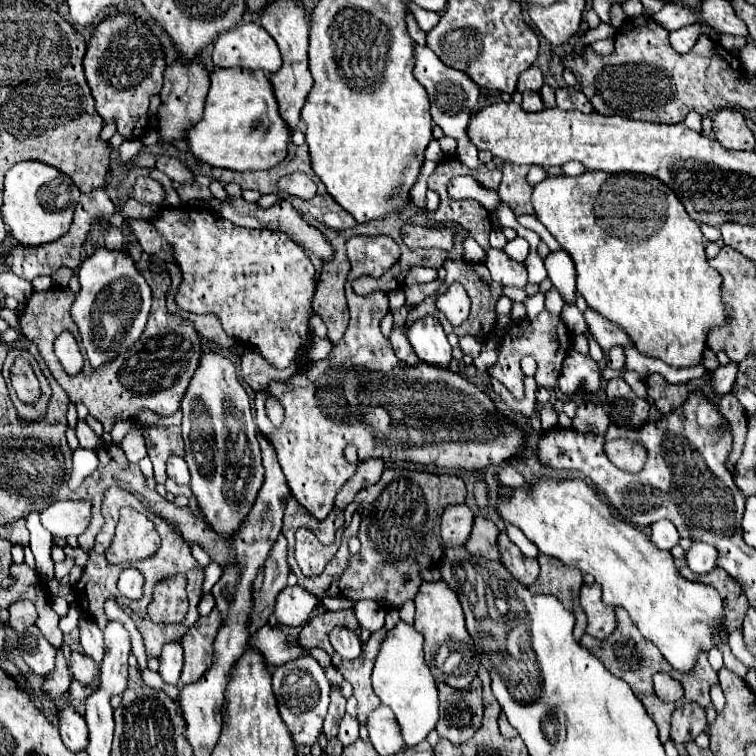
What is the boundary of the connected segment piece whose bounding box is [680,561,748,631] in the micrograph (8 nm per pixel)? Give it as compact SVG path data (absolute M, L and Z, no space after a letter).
M682 561L680 565L680 571L684 577L688 575L694 575L698 581L706 583L706 585L712 585L722 601L724 601L724 615L726 615L726 631L734 631L734 629L740 629L742 627L742 621L744 621L744 615L746 615L746 609L748 609L748 599L742 591L742 587L738 587L738 583L734 583L734 579L730 579L730 575L726 575L726 571L722 571L720 567L714 569L712 573L706 573L706 575L696 575L692 573L686 563Z

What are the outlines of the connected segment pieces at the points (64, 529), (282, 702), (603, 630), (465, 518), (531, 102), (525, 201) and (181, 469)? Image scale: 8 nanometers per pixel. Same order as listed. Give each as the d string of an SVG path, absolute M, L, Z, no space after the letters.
M54 501L40 513L40 521L54 537L78 537L90 523L90 503Z
M298 657L278 665L272 673L272 691L278 701L278 711L298 747L314 745L322 731L322 721L328 711L332 683L324 675L324 667L314 657Z
M584 583L580 589L580 603L588 617L586 633L596 639L606 639L616 629L614 607L606 605L600 597L600 589L596 583Z
M450 505L442 515L442 539L448 547L464 545L474 523L474 513L468 505Z
M524 91L522 95L524 95L524 99L522 99L522 109L524 109L524 111L536 113L536 111L542 111L542 109L544 109L542 97L540 97L538 93L534 93L534 91Z
M504 165L502 169L504 177L502 177L498 195L506 205L510 205L516 217L524 215L526 209L532 209L532 203L530 203L532 187L526 181L528 171L530 167L518 167L518 165Z
M170 457L166 473L180 485L188 485L188 481L190 481L190 473L188 473L188 465L186 465L184 457Z

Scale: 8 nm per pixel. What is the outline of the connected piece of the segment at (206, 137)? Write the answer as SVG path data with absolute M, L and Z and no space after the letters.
M216 69L204 103L204 117L186 131L188 151L212 167L232 171L272 169L286 157L290 131L278 113L272 85L264 71Z

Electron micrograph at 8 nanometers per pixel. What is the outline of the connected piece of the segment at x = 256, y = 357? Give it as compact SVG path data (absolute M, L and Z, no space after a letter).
M246 349L240 361L240 375L244 383L250 385L254 391L264 391L272 379L286 379L296 371L298 367L292 365L288 369L272 367L256 349Z

